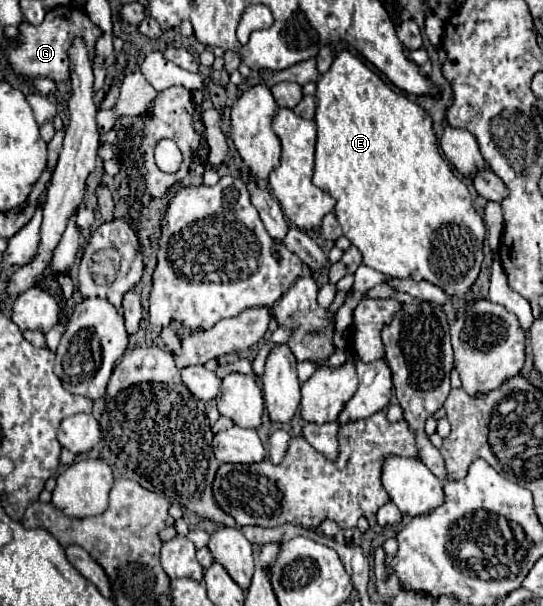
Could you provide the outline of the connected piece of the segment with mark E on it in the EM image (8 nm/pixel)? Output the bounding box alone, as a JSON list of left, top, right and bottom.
[314,50,486,300]

